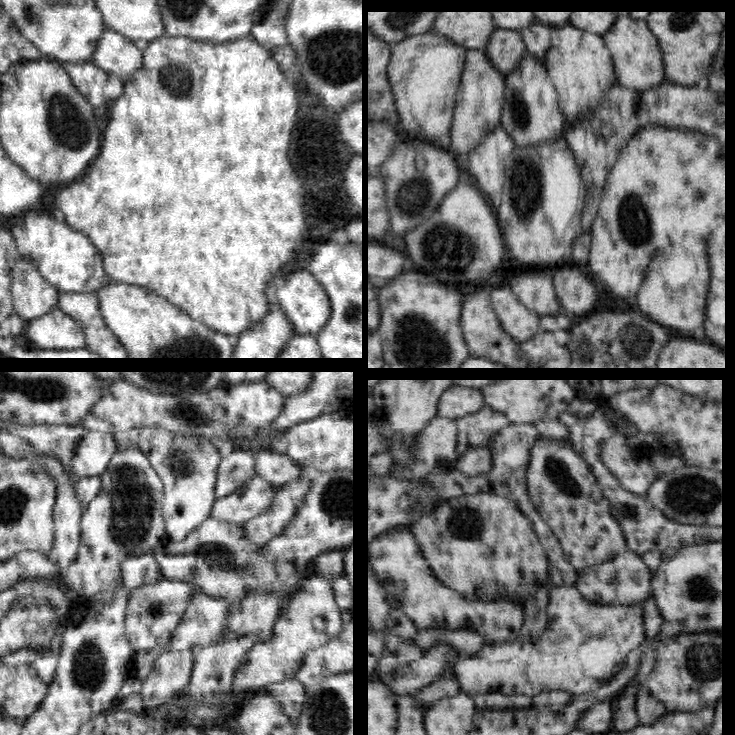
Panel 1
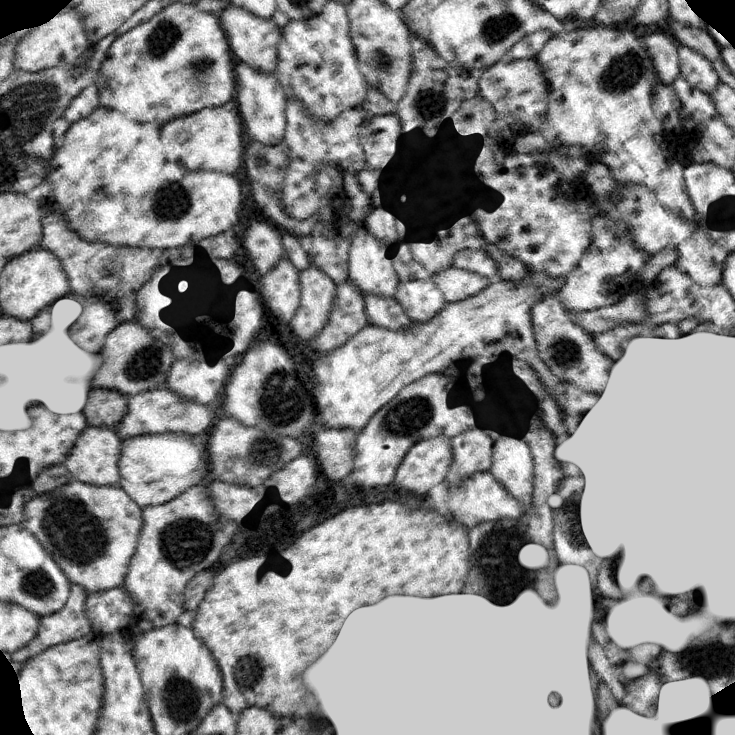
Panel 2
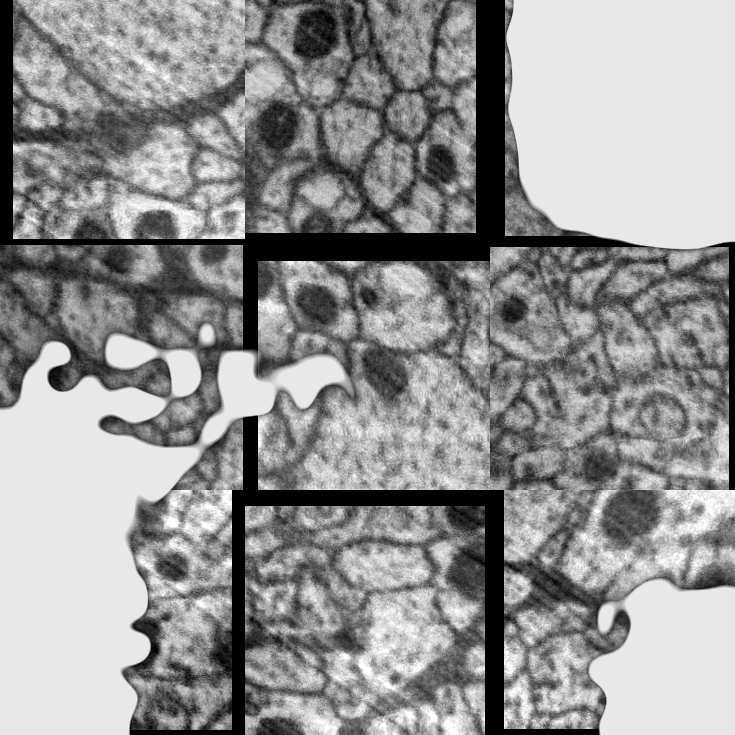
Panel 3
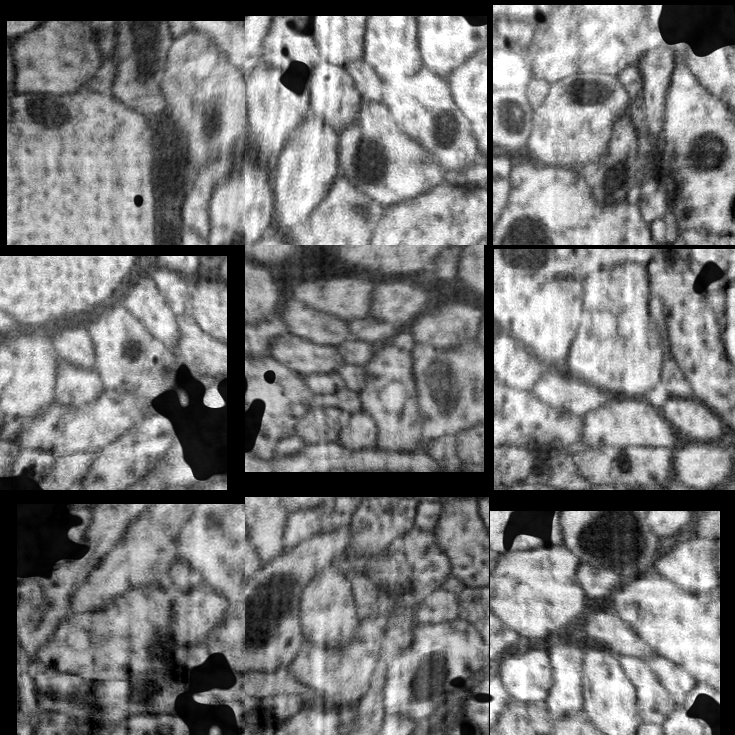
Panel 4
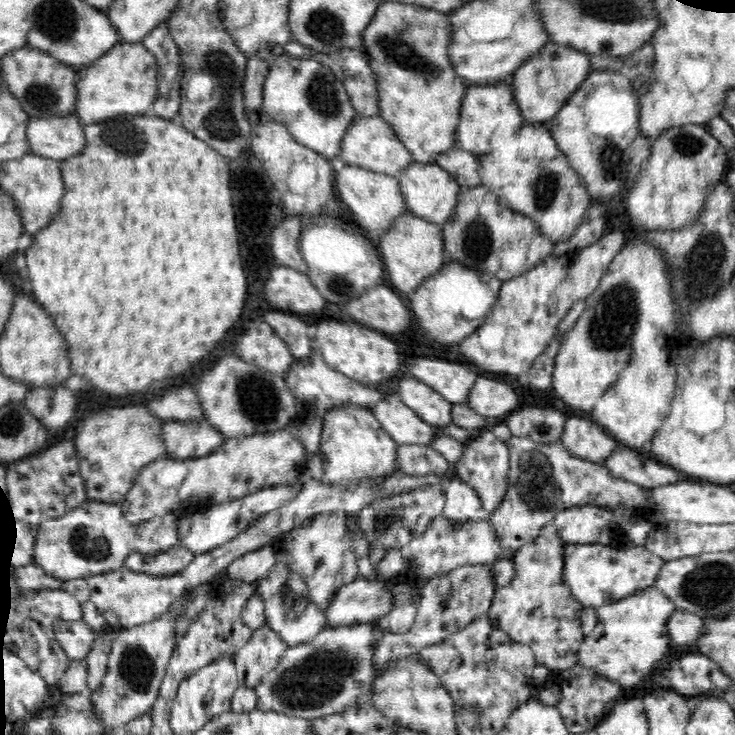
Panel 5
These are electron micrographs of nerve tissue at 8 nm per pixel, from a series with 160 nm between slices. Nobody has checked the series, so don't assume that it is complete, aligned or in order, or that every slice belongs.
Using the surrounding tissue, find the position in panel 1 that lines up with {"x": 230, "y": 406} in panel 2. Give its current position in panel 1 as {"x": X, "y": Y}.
{"x": 455, "y": 193}

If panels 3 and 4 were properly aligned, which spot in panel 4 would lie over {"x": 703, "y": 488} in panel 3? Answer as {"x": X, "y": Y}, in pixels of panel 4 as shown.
{"x": 369, "y": 712}

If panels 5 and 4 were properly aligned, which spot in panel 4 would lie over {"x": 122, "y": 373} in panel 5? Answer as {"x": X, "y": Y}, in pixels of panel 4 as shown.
{"x": 15, "y": 302}

